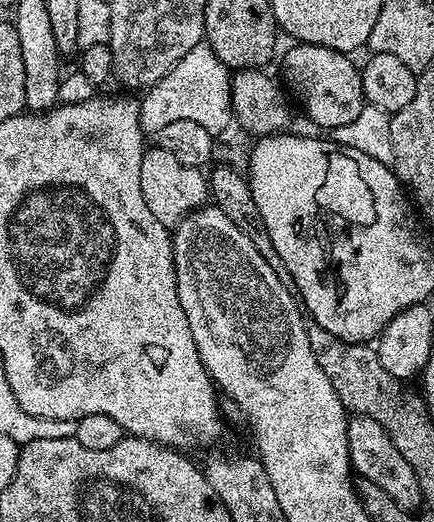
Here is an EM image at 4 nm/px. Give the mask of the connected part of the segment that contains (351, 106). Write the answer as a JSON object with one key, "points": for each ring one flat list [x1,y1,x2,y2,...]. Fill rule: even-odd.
{"points":[[295,42,283,56,283,72,287,75,286,87,295,91,297,99,303,103,302,111,317,126,330,130,337,126,345,126,345,122,353,122,357,114,361,114,363,105,363,87,361,71,354,64,352,57,346,52,338,52,332,48,322,48,316,44]]}

